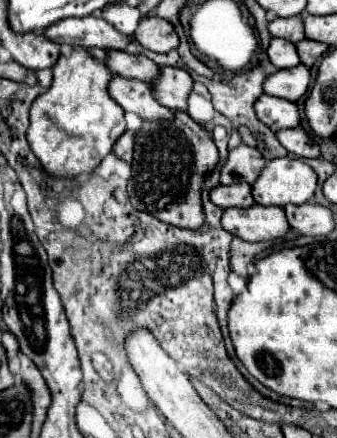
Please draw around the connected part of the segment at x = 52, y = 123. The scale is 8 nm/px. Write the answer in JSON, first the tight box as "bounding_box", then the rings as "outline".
{"bounding_box":[26,47,126,177],"outline":[[[68,47],[66,57],[62,51],[52,73],[54,73],[52,87],[40,97],[36,97],[36,101],[32,103],[30,127],[26,137],[30,141],[34,155],[40,159],[42,167],[54,177],[78,177],[78,175],[92,173],[100,165],[100,161],[112,151],[116,139],[126,131],[124,111],[108,95],[108,81],[114,77],[114,73],[108,69],[102,53],[96,55],[96,51],[86,47]]]}

